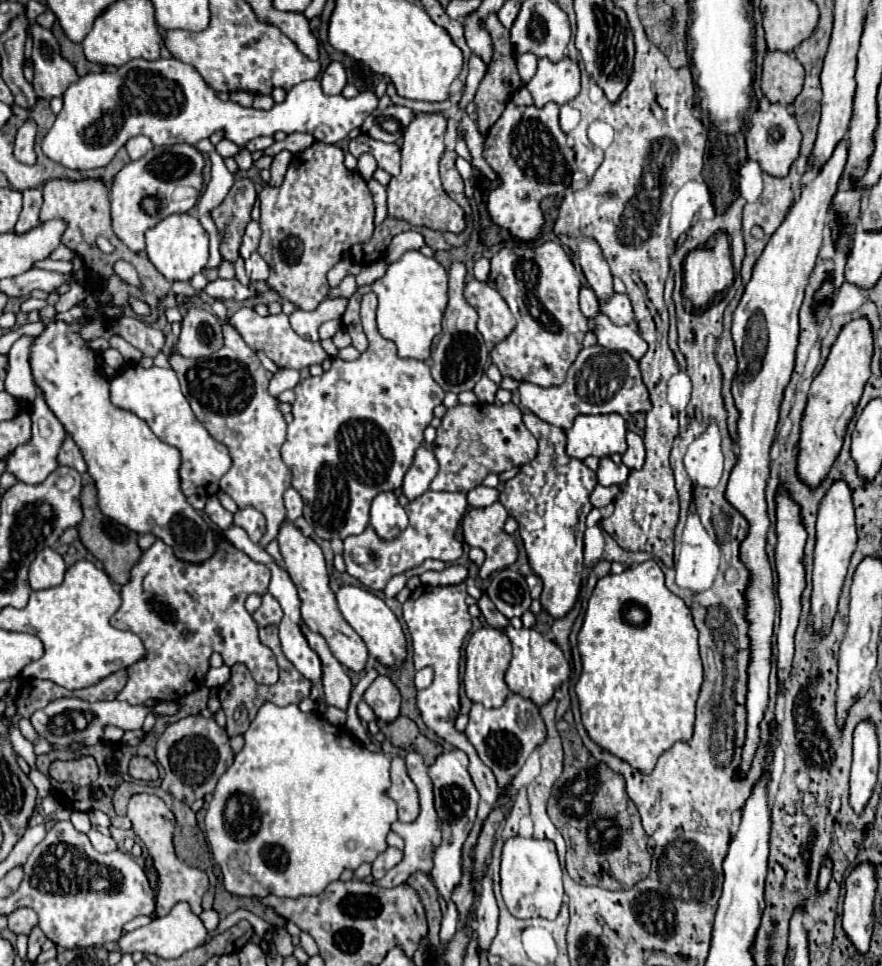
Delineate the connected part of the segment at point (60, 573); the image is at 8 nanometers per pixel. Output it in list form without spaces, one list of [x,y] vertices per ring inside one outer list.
[[[45,548],[37,554],[35,562],[31,564],[29,570],[29,586],[33,590],[43,590],[43,588],[53,588],[63,582],[65,576],[65,562],[59,552],[53,548]]]

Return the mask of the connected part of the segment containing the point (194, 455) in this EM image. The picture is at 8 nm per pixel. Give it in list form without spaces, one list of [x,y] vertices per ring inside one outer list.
[[[127,364],[123,370],[109,382],[111,402],[119,408],[125,408],[139,418],[143,418],[153,434],[181,452],[181,490],[185,496],[205,494],[213,496],[219,490],[221,476],[231,468],[231,456],[223,444],[219,444],[205,426],[195,418],[187,398],[179,388],[179,380],[173,370],[151,366],[149,370],[139,364]]]

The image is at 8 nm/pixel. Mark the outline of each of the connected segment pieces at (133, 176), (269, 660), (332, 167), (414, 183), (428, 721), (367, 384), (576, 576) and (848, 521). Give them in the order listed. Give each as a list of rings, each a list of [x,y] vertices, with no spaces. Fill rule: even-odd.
[[[189,144],[153,148],[143,158],[123,166],[111,186],[111,218],[115,236],[123,244],[127,244],[131,252],[145,254],[143,234],[149,228],[153,228],[169,214],[189,212],[197,204],[203,182],[201,168],[203,168],[203,156],[195,146]],[[187,160],[189,160],[189,174],[187,174]],[[143,200],[145,204],[141,204]]]
[[[223,538],[215,556],[203,564],[177,560],[171,548],[157,540],[131,568],[129,582],[121,586],[123,604],[111,618],[115,628],[131,630],[145,646],[145,656],[127,668],[129,678],[117,700],[141,706],[147,700],[181,700],[203,686],[213,652],[219,652],[227,666],[245,664],[259,684],[275,684],[279,674],[275,654],[261,644],[257,622],[245,610],[247,596],[263,596],[269,578],[267,566],[253,562]]]
[[[315,142],[311,148],[293,156],[289,170],[285,174],[285,180],[279,188],[265,186],[261,190],[259,202],[261,202],[259,226],[263,234],[261,234],[257,252],[271,268],[269,284],[277,290],[281,298],[287,298],[301,310],[315,310],[329,292],[329,284],[325,276],[339,262],[341,254],[355,244],[369,242],[373,236],[375,204],[367,188],[367,182],[361,178],[359,172],[349,172],[345,168],[343,150],[339,146]]]
[[[441,112],[431,114],[415,114],[411,124],[402,136],[401,174],[395,176],[389,186],[389,216],[403,218],[415,226],[427,226],[433,230],[449,230],[463,232],[465,216],[459,204],[455,204],[441,188],[439,180],[439,160],[445,152],[443,136],[447,130],[447,118]]]
[[[465,584],[437,586],[437,588],[419,586],[411,592],[409,600],[403,604],[403,620],[405,620],[405,624],[409,628],[409,634],[411,634],[415,670],[431,666],[433,672],[435,672],[433,684],[429,688],[417,692],[417,708],[421,712],[421,718],[423,718],[425,726],[429,730],[433,730],[439,738],[443,738],[445,742],[449,742],[451,746],[463,750],[469,756],[469,774],[471,774],[471,780],[473,780],[475,788],[481,794],[477,822],[475,822],[475,828],[471,830],[471,836],[467,840],[467,848],[463,848],[463,884],[459,884],[459,888],[455,888],[455,904],[459,904],[461,922],[467,920],[467,916],[471,916],[471,912],[475,910],[475,894],[473,894],[475,884],[471,882],[471,864],[473,864],[471,852],[473,852],[475,840],[479,836],[479,828],[481,828],[483,820],[487,818],[487,812],[491,812],[491,808],[495,806],[495,800],[499,798],[499,786],[497,786],[497,780],[495,780],[493,772],[481,762],[481,758],[477,756],[477,752],[475,752],[473,744],[467,740],[467,736],[463,732],[455,730],[455,718],[459,714],[461,646],[463,646],[463,640],[465,640],[467,632],[471,630],[471,616],[469,616],[468,605],[465,602],[467,596]]]
[[[371,292],[371,294],[365,294],[363,296],[363,302],[361,302],[361,324],[363,330],[367,336],[368,348],[353,362],[345,362],[345,360],[339,360],[339,358],[333,358],[333,366],[331,370],[327,370],[325,374],[321,376],[311,376],[307,380],[301,380],[297,386],[295,386],[295,404],[293,404],[293,422],[289,424],[289,432],[287,432],[287,442],[283,444],[281,448],[281,454],[283,454],[283,462],[289,466],[291,474],[293,474],[293,482],[291,486],[301,494],[303,502],[305,502],[305,508],[303,508],[303,518],[313,526],[315,534],[323,540],[331,540],[331,538],[341,538],[345,540],[347,536],[353,536],[353,534],[361,534],[367,524],[369,524],[369,506],[371,506],[371,500],[381,494],[381,492],[389,492],[389,490],[395,490],[401,486],[403,482],[403,476],[405,472],[409,470],[411,462],[413,462],[413,456],[415,456],[415,450],[423,444],[423,430],[431,424],[433,420],[433,408],[439,406],[443,402],[443,388],[433,380],[431,372],[429,372],[429,366],[421,360],[415,360],[415,358],[399,358],[397,356],[397,348],[391,340],[383,338],[377,330],[377,322],[375,322],[375,310],[377,310],[377,296]]]
[[[525,414],[523,424],[537,438],[539,450],[533,462],[521,466],[519,474],[505,482],[505,490],[499,494],[499,502],[509,516],[519,524],[519,534],[533,572],[543,582],[541,608],[551,618],[563,618],[577,602],[581,572],[583,572],[583,532],[585,516],[591,512],[589,494],[597,486],[595,472],[581,460],[565,454],[565,432],[549,422],[543,422],[535,414]]]
[[[835,482],[829,488],[827,496],[821,500],[821,508],[817,516],[817,544],[815,544],[813,592],[811,592],[811,614],[813,614],[811,624],[817,634],[829,634],[829,628],[837,614],[837,600],[843,588],[847,566],[855,548],[857,548],[857,532],[855,532],[851,490],[843,482]]]

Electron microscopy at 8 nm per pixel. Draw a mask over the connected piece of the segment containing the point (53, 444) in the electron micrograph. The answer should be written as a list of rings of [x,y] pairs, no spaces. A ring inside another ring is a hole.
[[[37,394],[37,398],[31,404],[31,418],[33,418],[33,438],[31,442],[19,446],[7,460],[7,472],[13,474],[23,484],[41,484],[59,464],[55,456],[59,454],[59,448],[63,444],[63,436],[67,434],[63,424],[57,420],[57,416],[49,410],[43,394]]]

